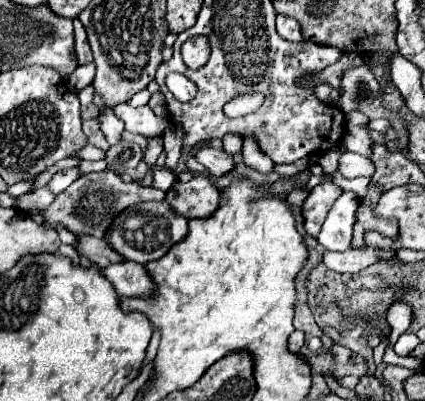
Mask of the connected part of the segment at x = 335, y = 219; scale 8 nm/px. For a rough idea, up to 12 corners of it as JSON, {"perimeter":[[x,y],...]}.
{"perimeter":[[344,191],[318,233],[328,251],[352,241],[358,195]]}

